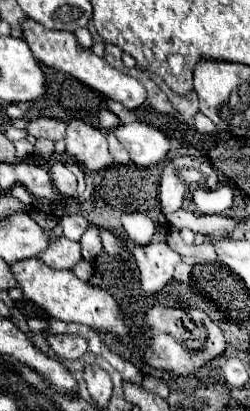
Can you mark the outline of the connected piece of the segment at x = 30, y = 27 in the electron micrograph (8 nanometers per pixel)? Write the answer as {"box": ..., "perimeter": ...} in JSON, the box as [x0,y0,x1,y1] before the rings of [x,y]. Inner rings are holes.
{"box":[19,17,145,109],"perimeter":[[[25,17],[21,19],[19,23],[21,31],[23,31],[23,39],[27,41],[29,49],[33,51],[35,59],[47,67],[53,67],[57,71],[63,71],[75,79],[79,79],[81,83],[89,85],[91,89],[99,91],[101,95],[113,99],[113,101],[121,101],[127,109],[137,109],[143,105],[145,101],[145,89],[143,85],[129,77],[129,75],[123,75],[121,71],[117,71],[115,67],[111,67],[103,57],[97,57],[91,49],[83,49],[79,47],[77,43],[77,37],[73,33],[63,33],[63,31],[53,31],[53,29],[45,29],[43,25],[39,25],[37,21]]]}

